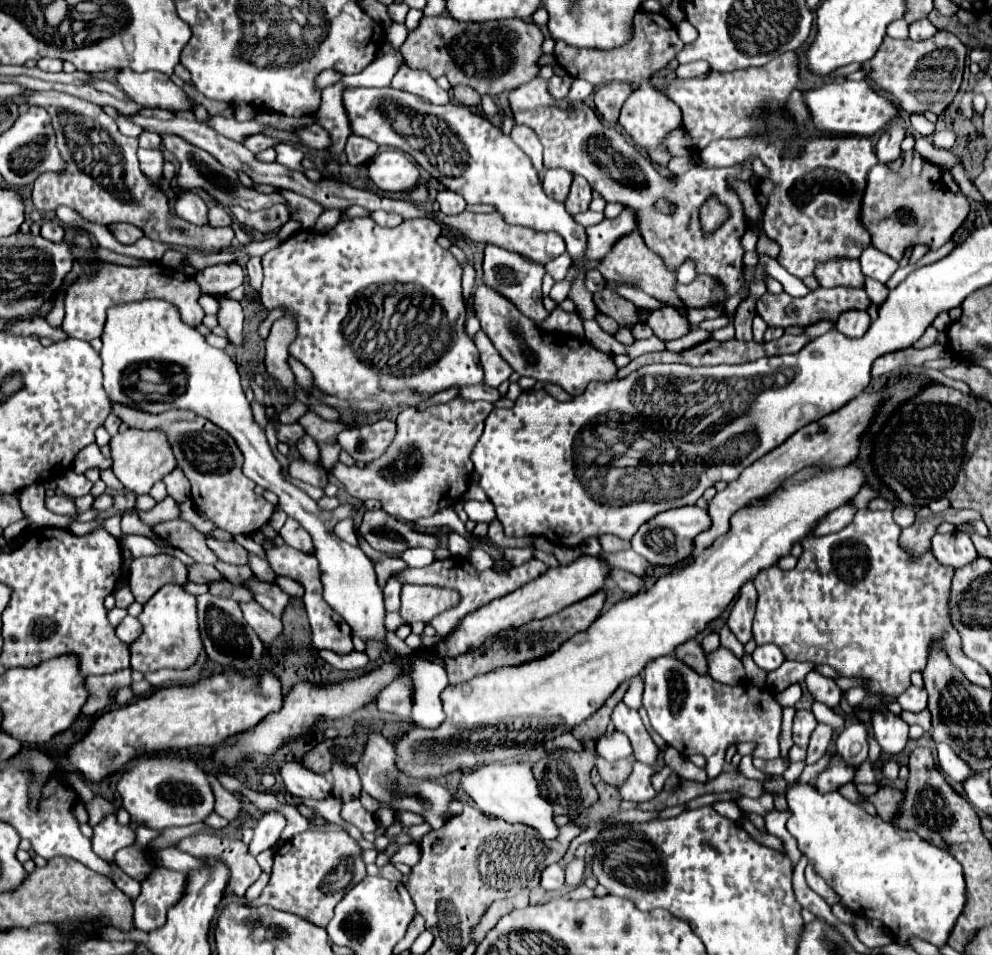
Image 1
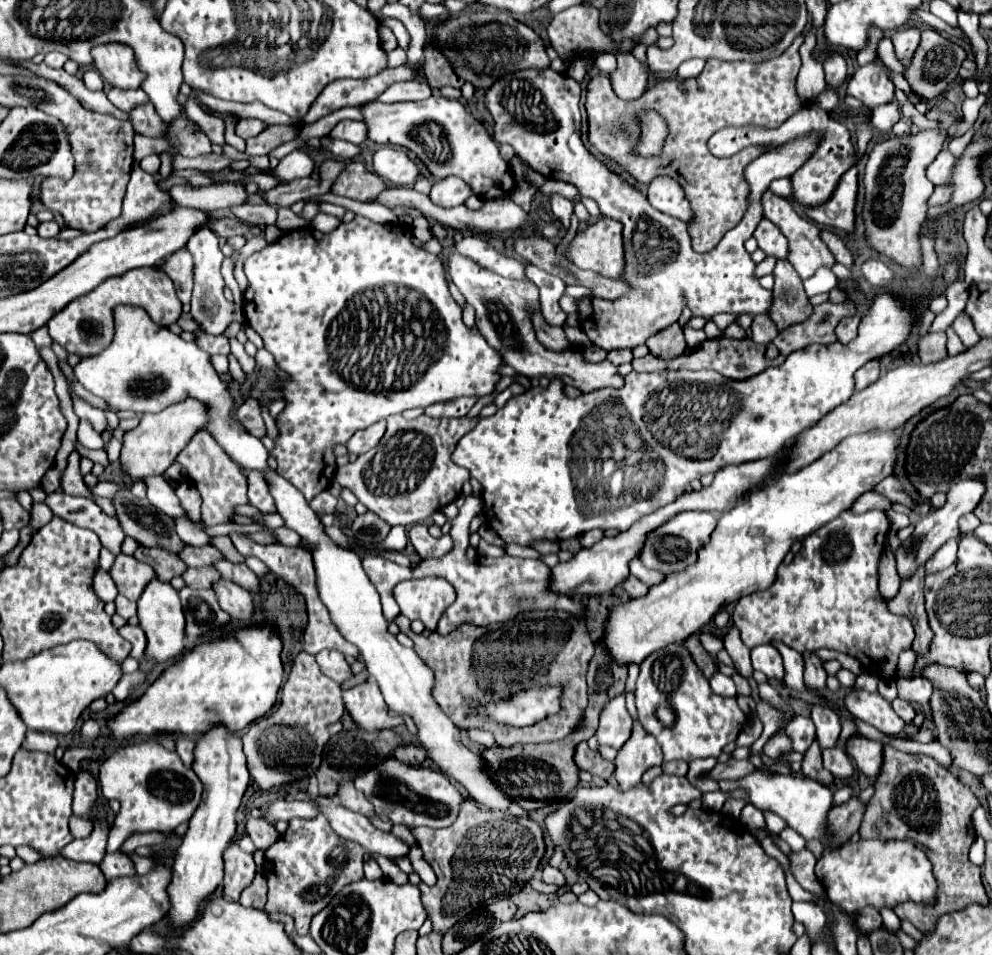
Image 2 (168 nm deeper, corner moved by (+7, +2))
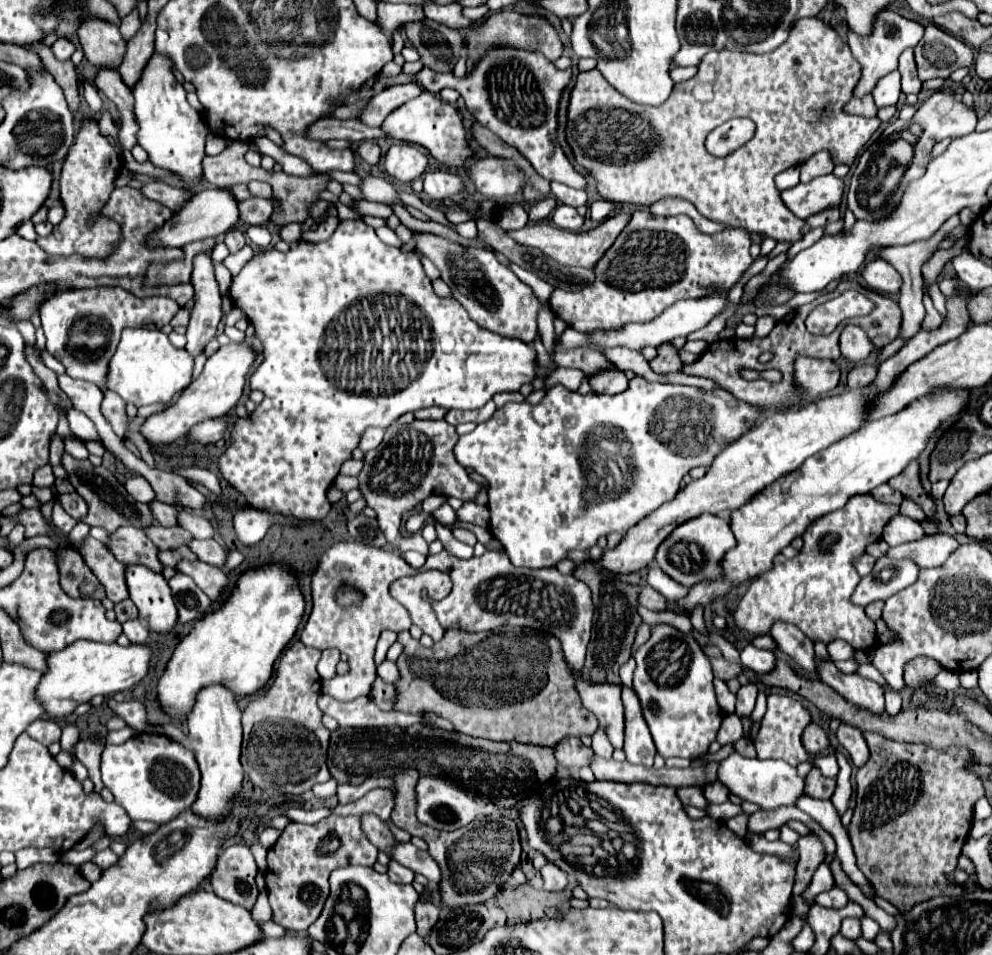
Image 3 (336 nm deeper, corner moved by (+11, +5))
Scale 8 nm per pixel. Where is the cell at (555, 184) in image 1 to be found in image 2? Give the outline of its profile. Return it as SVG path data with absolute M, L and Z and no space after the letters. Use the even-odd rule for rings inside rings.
M552 193L552 195L546 195L548 197L548 203L550 203L550 209L552 209L552 213L564 223L564 227L568 227L570 225L570 215L572 215L572 203L566 199L566 197L562 197L562 195L558 195L558 193Z

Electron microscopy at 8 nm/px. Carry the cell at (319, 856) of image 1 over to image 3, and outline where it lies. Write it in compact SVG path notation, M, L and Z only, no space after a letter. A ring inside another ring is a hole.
M330 816L320 820L318 824L300 824L292 822L284 828L280 840L268 850L268 870L266 870L266 886L268 886L268 898L272 906L272 920L280 924L288 932L306 932L308 926L320 916L320 910L324 908L324 902L330 894L328 876L334 868L350 866L350 864L364 864L374 866L378 858L376 846L372 846L366 838L366 834L360 828L360 816Z

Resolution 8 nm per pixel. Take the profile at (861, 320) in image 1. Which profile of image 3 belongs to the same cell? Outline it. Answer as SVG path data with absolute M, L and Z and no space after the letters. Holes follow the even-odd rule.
M850 324L844 328L840 336L840 350L842 350L842 356L850 362L864 362L872 354L874 346L870 338L864 334L864 330Z

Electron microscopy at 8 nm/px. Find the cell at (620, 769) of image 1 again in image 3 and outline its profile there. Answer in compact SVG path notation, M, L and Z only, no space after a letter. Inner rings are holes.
M570 736L570 738L562 738L562 742L558 746L554 746L554 754L556 754L556 760L566 766L566 768L582 768L582 766L588 766L590 758L594 756L592 748L586 748L580 738L576 736Z

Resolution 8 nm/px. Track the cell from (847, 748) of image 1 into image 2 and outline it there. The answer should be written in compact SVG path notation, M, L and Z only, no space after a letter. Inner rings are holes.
M832 747L832 749L824 749L822 751L824 757L824 767L838 779L848 779L854 773L852 761L848 757L848 753L842 747Z

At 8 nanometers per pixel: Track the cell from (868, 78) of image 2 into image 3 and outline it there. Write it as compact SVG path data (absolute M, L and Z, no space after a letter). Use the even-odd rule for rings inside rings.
M880 10L874 18L874 24L872 24L872 32L870 36L858 36L856 32L848 32L848 44L852 48L852 54L854 58L860 62L862 66L862 78L858 82L858 86L854 89L853 96L860 98L864 94L870 94L872 88L876 86L876 82L886 76L888 72L896 70L898 68L898 56L906 50L906 48L914 48L920 38L924 36L924 24L920 22L914 22L914 20L908 20L900 14L894 14L892 10Z

